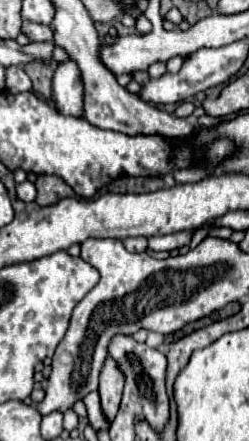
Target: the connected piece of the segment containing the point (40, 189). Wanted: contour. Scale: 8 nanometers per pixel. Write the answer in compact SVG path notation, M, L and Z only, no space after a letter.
M47 174L37 176L35 188L37 188L35 202L41 206L55 204L59 198L65 198L65 196L75 196L75 192L59 176L47 176Z

